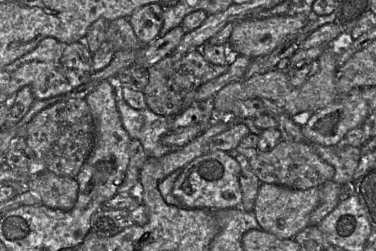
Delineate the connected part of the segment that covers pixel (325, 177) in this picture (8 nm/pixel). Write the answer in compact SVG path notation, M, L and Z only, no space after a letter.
M281 139L272 150L267 152L262 152L257 147L250 148L239 145L229 153L234 157L238 153L244 155L261 183L272 183L291 189L306 190L319 187L324 182L332 180L335 173L334 167L322 160L309 142L297 143Z

